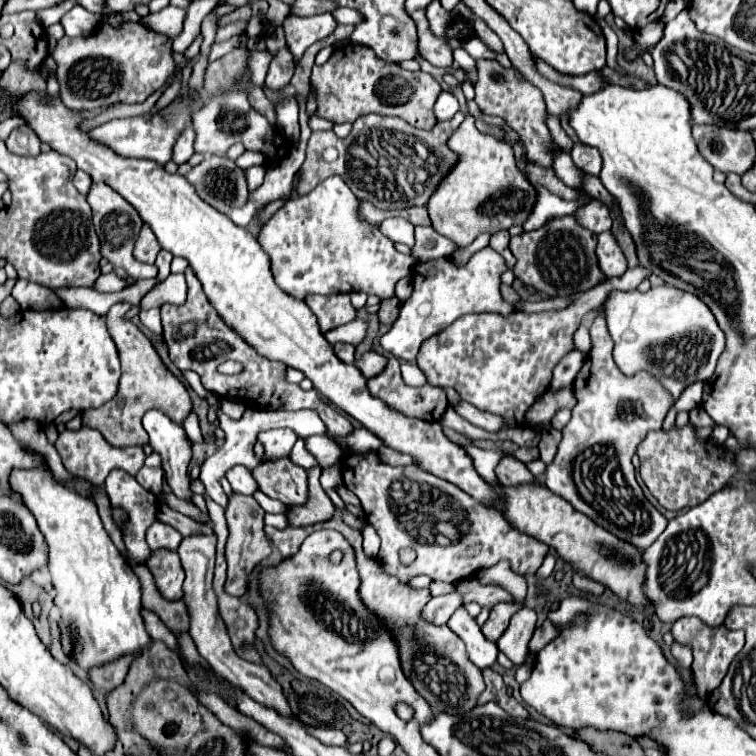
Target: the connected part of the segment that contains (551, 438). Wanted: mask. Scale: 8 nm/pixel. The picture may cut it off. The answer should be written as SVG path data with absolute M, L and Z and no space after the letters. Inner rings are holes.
M547 426L547 430L543 432L543 438L539 442L539 458L549 464L557 452L557 446L559 446L559 440L561 440L561 432L555 430L553 426Z

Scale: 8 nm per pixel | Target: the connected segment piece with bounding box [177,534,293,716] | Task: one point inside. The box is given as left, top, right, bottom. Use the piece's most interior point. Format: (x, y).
(197, 555)

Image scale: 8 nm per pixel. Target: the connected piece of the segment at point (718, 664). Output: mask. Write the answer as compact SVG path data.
M691 616L691 618L679 618L679 620L673 624L671 632L673 632L673 638L675 638L677 642L687 644L687 646L693 648L693 658L695 658L695 660L693 660L691 670L693 670L695 684L697 684L697 696L699 696L703 702L707 702L709 694L711 694L715 688L719 688L719 684L723 682L723 678L725 678L725 674L727 674L727 668L729 668L729 664L733 662L733 658L737 656L737 652L741 652L743 640L745 640L743 636L745 636L745 634L741 634L741 630L729 630L729 628L725 628L725 626L711 628L711 626L707 626L701 618L695 618L695 616Z

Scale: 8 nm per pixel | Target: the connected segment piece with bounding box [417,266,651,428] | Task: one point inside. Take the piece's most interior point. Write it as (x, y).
(502, 365)

